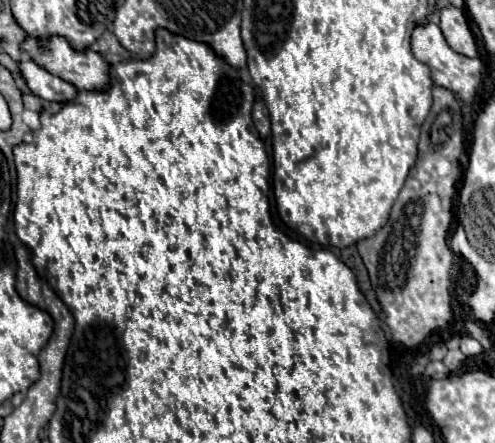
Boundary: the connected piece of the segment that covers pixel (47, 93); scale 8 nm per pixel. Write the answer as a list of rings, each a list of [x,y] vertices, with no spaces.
[[[33,60],[19,62],[19,70],[21,70],[21,76],[23,76],[25,84],[29,86],[29,90],[47,102],[69,102],[77,94],[75,86],[71,86],[69,82],[39,68]]]

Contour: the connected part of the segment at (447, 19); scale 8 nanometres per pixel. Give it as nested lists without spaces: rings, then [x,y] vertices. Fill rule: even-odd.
[[[449,6],[449,8],[443,8],[441,10],[441,30],[443,30],[443,36],[447,40],[447,44],[463,54],[463,56],[469,56],[469,58],[477,58],[477,44],[475,44],[475,38],[467,26],[467,20],[465,20],[465,14],[463,10],[455,8],[455,6]]]

